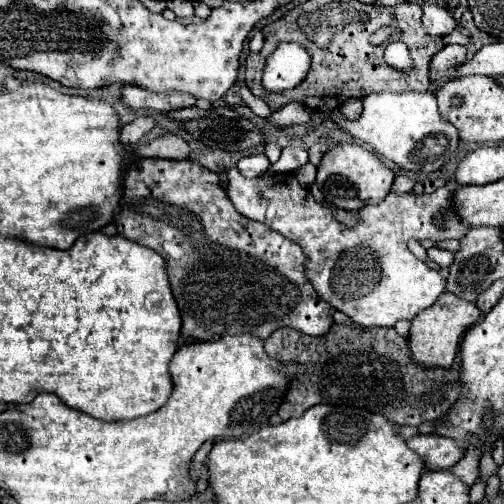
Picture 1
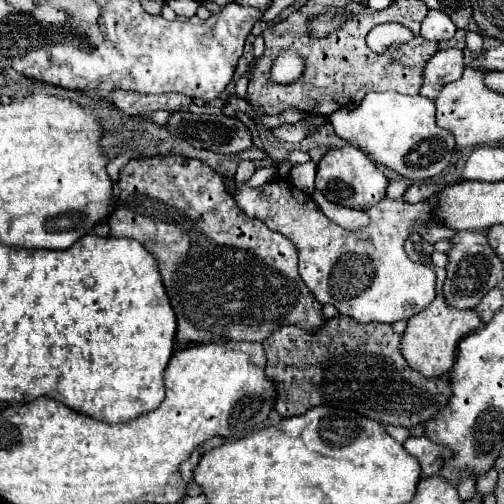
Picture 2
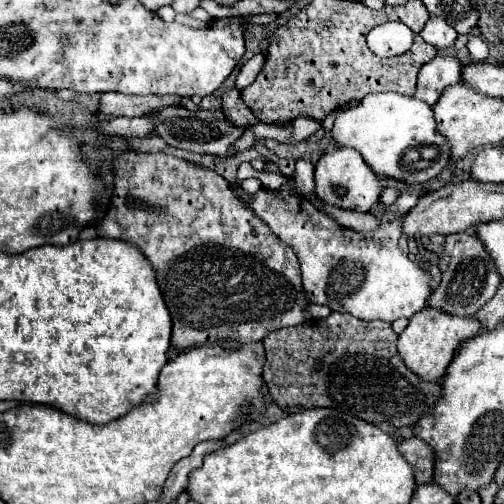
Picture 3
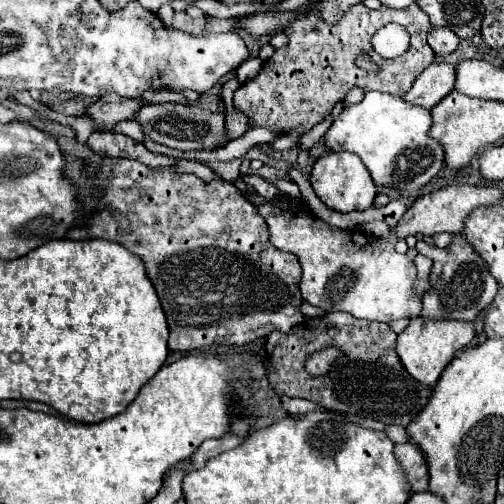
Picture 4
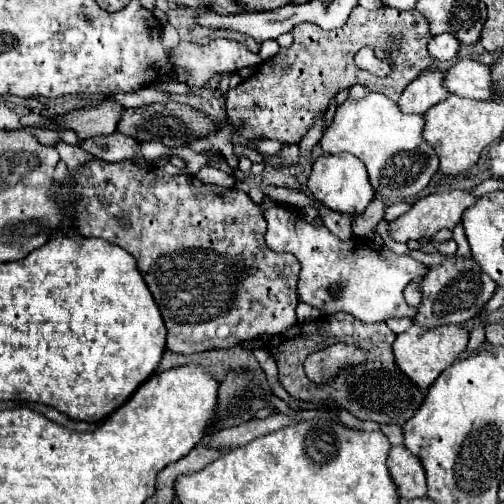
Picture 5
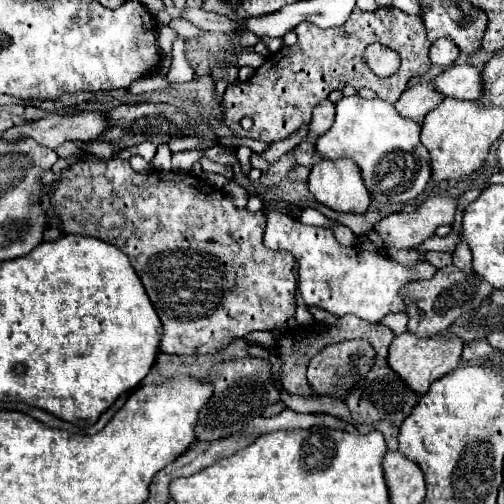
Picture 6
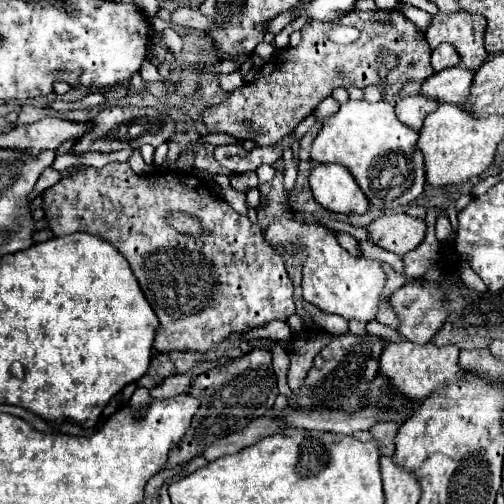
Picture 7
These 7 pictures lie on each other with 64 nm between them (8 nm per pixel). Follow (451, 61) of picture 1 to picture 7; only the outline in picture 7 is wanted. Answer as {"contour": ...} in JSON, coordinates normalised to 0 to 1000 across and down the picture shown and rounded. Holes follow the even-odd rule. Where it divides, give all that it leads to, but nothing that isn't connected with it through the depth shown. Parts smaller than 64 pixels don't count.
{"contour":[[[833,187],[825,190],[810,190],[810,194],[798,194],[790,206],[786,206],[786,230],[798,246],[806,246],[810,254],[825,254],[833,258],[837,246],[841,246],[841,234],[861,222],[861,214],[869,210],[865,198],[849,198]]]}

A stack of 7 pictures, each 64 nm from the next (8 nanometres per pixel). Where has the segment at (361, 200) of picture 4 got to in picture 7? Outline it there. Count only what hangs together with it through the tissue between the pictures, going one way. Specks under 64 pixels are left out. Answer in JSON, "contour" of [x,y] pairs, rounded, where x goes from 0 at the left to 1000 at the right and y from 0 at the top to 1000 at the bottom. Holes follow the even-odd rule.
{"contour":[[[631,325],[615,345],[623,397],[655,421],[726,425],[730,397],[690,333],[675,325]]]}

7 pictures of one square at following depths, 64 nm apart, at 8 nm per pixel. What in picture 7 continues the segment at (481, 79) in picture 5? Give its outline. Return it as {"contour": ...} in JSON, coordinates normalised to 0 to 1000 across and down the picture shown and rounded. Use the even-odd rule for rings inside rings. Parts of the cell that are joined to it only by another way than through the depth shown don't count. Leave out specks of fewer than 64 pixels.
{"contour":[[[901,131],[877,143],[857,147],[849,159],[841,159],[833,187],[869,202],[889,206],[917,206],[929,194],[933,167],[937,167],[937,139],[925,139],[917,131]]]}

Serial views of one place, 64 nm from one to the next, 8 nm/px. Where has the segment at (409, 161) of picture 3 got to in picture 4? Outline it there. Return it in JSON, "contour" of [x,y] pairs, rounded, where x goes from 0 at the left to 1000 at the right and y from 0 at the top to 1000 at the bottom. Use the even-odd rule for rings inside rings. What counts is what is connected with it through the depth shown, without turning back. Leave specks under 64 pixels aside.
{"contour":[[[726,183],[722,198],[687,210],[643,266],[643,286],[659,302],[702,302],[726,325],[750,373],[786,373],[794,381],[825,381],[845,369],[881,325],[881,298],[849,270],[853,222],[817,214],[798,194],[758,183]]]}

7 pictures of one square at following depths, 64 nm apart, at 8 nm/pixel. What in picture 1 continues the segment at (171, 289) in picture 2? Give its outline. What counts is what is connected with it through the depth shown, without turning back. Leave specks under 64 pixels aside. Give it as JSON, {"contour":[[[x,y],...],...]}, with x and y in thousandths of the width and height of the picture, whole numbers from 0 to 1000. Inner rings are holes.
{"contour":[[[282,313],[262,321],[242,353],[242,413],[226,440],[234,464],[310,496],[329,516],[337,571],[361,627],[361,667],[397,679],[433,667],[500,663],[532,671],[552,651],[587,651],[611,667],[639,667],[659,647],[659,611],[635,595],[603,548],[603,504],[567,468],[520,440],[492,437],[456,401],[429,341],[385,317]]]}

